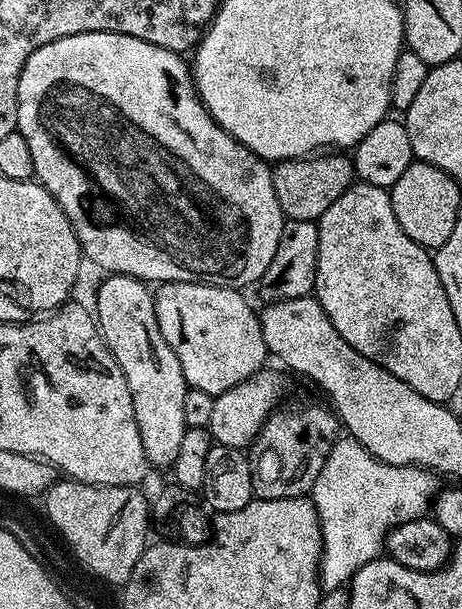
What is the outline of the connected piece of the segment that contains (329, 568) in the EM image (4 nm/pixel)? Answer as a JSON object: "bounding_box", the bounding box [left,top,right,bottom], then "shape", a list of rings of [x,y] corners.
{"bounding_box":[312,437,440,592],"shape":[[[349,437],[338,438],[324,461],[320,477],[316,477],[312,492],[314,507],[322,523],[322,563],[318,567],[318,578],[322,581],[323,592],[346,587],[361,567],[379,558],[383,554],[386,534],[391,527],[404,521],[423,518],[431,510],[434,497],[440,490],[440,483],[437,481],[439,482],[435,472],[427,471],[425,467],[388,465],[372,457],[372,453],[368,453],[368,449],[364,449],[364,445],[356,440]]]}

